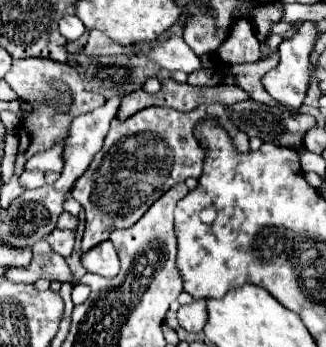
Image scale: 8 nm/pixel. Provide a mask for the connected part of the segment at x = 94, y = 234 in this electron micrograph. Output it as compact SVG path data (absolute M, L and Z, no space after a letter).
M201 105L189 113L181 113L171 107L147 107L125 121L111 121L101 151L93 157L87 171L71 189L71 197L77 199L87 213L81 253L87 253L95 245L107 241L113 227L133 227L177 181L201 177L205 147L193 135L193 129L209 117L215 119L215 105Z

